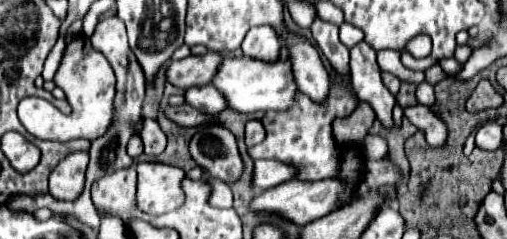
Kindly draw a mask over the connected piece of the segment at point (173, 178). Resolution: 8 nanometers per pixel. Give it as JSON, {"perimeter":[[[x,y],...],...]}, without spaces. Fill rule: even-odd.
{"perimeter":[[[139,161],[137,165],[137,207],[147,215],[163,215],[183,205],[181,179],[185,173],[179,167]]]}

